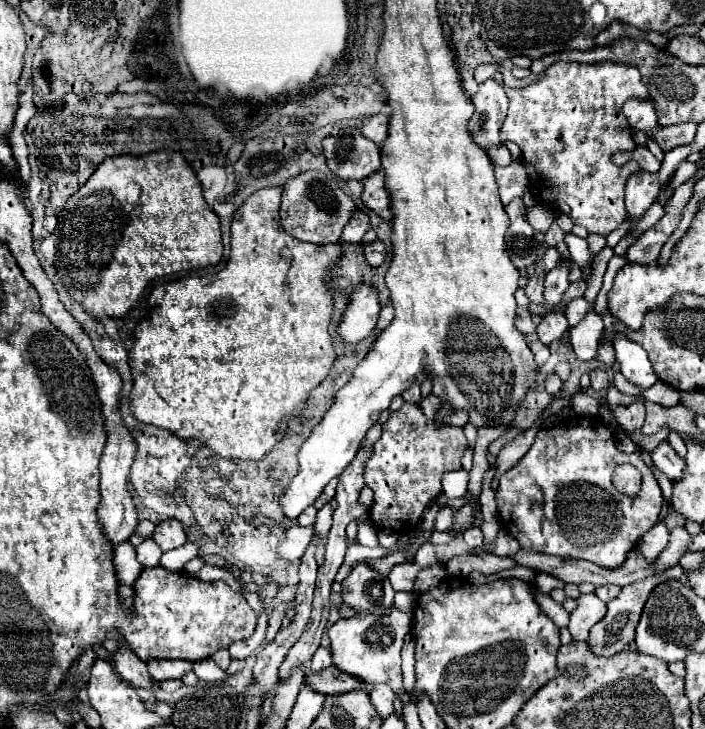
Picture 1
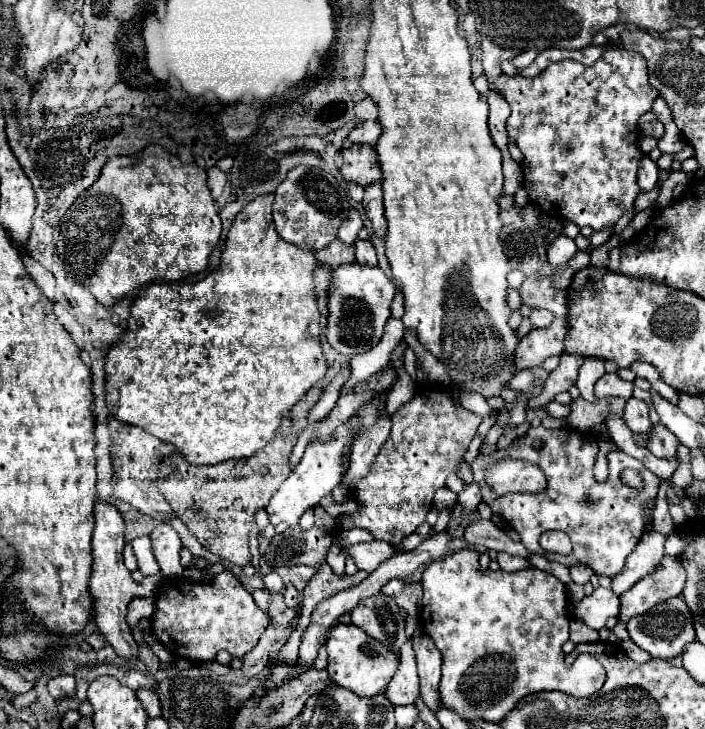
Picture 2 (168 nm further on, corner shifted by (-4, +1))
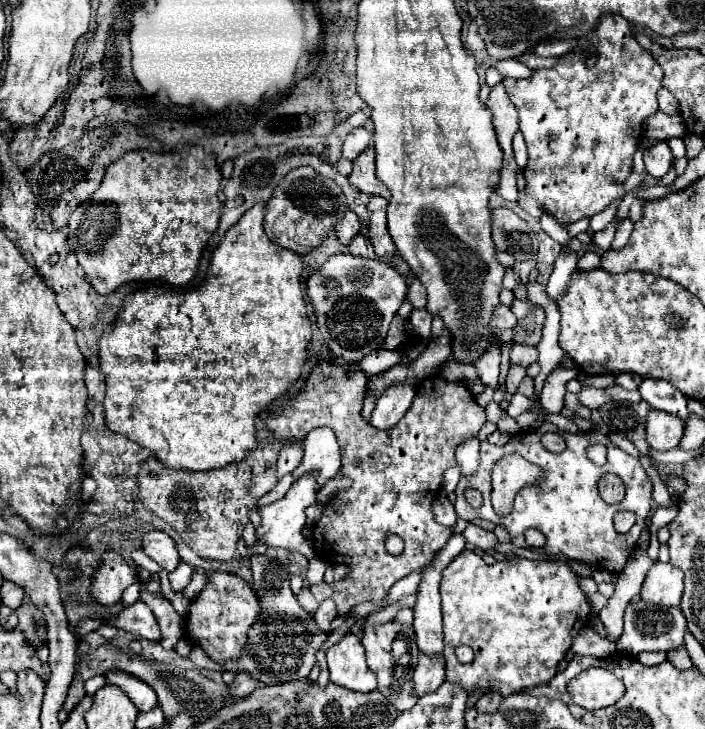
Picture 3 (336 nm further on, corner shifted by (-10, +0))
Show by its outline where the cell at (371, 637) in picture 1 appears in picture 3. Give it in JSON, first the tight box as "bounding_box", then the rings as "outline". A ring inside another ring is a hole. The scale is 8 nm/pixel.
{"bounding_box":[326,633,376,693],"outline":[[[346,633],[338,643],[326,651],[330,681],[334,685],[370,693],[376,691],[376,673],[366,663],[366,649],[360,643],[360,637]]]}

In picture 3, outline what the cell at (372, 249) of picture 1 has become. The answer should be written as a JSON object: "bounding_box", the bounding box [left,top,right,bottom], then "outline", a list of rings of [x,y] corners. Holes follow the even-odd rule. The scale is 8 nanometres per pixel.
{"bounding_box":[348,235,376,259],"outline":[[[356,235],[356,239],[352,239],[352,243],[348,245],[348,251],[350,251],[352,255],[366,257],[366,259],[374,259],[374,257],[376,257],[370,239],[368,239],[368,237],[362,237],[362,235]]]}

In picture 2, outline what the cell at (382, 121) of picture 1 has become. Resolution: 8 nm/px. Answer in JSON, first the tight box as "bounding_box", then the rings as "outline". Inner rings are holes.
{"bounding_box":[348,120,380,146],"outline":[[[366,120],[366,122],[360,122],[356,124],[350,134],[348,134],[348,140],[354,142],[354,144],[370,144],[374,146],[380,138],[380,126],[378,126],[378,120]]]}

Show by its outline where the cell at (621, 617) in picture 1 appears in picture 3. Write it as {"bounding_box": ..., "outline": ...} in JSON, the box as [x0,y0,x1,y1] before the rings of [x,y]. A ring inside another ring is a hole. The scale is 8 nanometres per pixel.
{"bounding_box":[640,563,684,605],"outline":[[[660,563],[648,571],[640,599],[650,605],[680,605],[684,591],[684,573],[670,563]]]}

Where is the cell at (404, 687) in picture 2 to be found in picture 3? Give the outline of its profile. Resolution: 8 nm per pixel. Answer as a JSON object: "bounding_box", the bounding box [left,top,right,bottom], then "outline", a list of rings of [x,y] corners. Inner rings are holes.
{"bounding_box":[412,655,444,697],"outline":[[[420,655],[412,675],[412,683],[414,693],[420,697],[436,691],[436,687],[444,683],[444,659],[428,659],[426,655]]]}

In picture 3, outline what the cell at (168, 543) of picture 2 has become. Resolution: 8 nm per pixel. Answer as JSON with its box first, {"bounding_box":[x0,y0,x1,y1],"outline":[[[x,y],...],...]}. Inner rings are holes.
{"bounding_box":[142,531,180,571],"outline":[[[164,531],[146,533],[142,541],[142,549],[150,559],[154,559],[166,571],[174,571],[180,563],[180,555],[174,539]]]}

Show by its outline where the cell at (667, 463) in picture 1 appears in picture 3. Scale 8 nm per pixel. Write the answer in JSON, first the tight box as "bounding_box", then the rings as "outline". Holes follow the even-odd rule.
{"bounding_box":[646,411,684,451],"outline":[[[650,411],[646,419],[646,439],[656,451],[670,451],[678,447],[684,435],[684,423],[676,415],[664,415],[662,411]]]}

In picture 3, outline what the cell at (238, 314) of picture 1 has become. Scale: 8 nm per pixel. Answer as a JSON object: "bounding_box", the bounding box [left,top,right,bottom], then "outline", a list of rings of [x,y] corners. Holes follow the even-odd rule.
{"bounding_box":[98,205,312,471],"outline":[[[254,205],[248,209],[242,219],[228,229],[220,245],[214,249],[214,257],[208,269],[206,279],[200,287],[190,291],[176,291],[170,287],[156,287],[150,285],[142,291],[136,291],[124,299],[124,307],[114,323],[114,331],[106,333],[98,341],[98,355],[100,355],[100,369],[106,373],[106,397],[104,397],[104,413],[106,413],[106,425],[114,433],[122,433],[128,439],[140,443],[142,447],[150,449],[162,463],[168,463],[168,467],[176,469],[188,469],[188,471],[208,471],[218,469],[228,463],[242,461],[248,451],[256,449],[256,419],[258,415],[278,397],[282,397],[302,375],[302,367],[308,361],[310,355],[310,341],[312,341],[312,323],[308,317],[308,307],[304,301],[302,291],[302,255],[288,251],[268,239],[264,233],[264,213],[266,205]]]}

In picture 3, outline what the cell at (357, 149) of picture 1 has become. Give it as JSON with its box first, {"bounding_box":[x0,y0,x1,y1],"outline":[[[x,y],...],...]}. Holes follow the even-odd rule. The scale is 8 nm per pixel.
{"bounding_box":[350,147,390,199],"outline":[[[368,147],[364,153],[360,153],[354,159],[350,183],[368,195],[382,195],[388,199],[388,195],[390,195],[388,187],[384,187],[384,183],[380,179],[376,179],[376,175],[374,175],[374,147]]]}

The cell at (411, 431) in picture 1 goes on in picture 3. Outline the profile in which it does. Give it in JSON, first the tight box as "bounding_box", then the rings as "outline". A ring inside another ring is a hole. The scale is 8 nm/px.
{"bounding_box":[268,363,486,615],"outline":[[[320,363],[314,367],[306,387],[290,399],[284,407],[274,411],[268,417],[268,429],[274,431],[274,435],[282,441],[302,441],[306,433],[314,427],[328,425],[336,431],[336,437],[340,441],[342,449],[342,467],[340,473],[352,477],[350,489],[344,489],[336,493],[334,499],[330,499],[324,505],[324,513],[320,523],[314,525],[314,547],[318,557],[330,560],[330,563],[344,563],[350,567],[350,575],[344,581],[338,583],[320,583],[310,589],[318,601],[330,597],[338,605],[338,615],[346,615],[354,605],[362,601],[376,601],[382,599],[384,593],[402,577],[408,573],[424,567],[436,551],[440,551],[446,541],[452,535],[450,527],[444,527],[434,521],[432,515],[432,503],[440,493],[444,471],[450,467],[456,467],[454,451],[462,441],[474,439],[482,425],[486,423],[484,409],[476,403],[470,389],[466,389],[462,383],[444,381],[440,377],[424,379],[418,385],[416,397],[412,401],[412,409],[406,411],[406,415],[400,419],[392,431],[372,431],[372,425],[360,425],[360,411],[362,411],[362,399],[366,375],[358,369],[350,369],[346,365],[332,365],[332,363]],[[388,535],[400,535],[404,539],[404,551],[394,557],[387,554],[384,543]]]}

